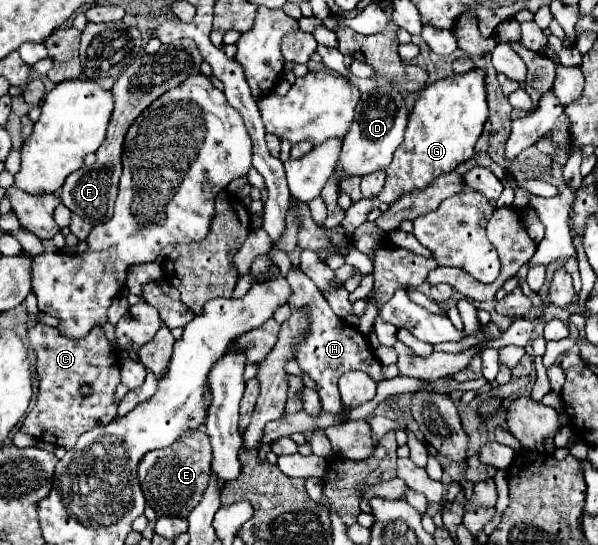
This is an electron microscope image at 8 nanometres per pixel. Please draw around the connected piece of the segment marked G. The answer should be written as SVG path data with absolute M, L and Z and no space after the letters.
M481 69L453 75L421 89L409 115L405 139L395 151L393 163L385 169L385 187L373 199L361 199L345 211L345 219L341 223L345 233L351 237L373 207L379 207L381 203L393 203L403 193L425 189L439 175L453 171L463 161L469 161L473 157L473 149L483 131L487 115L489 109L485 99L485 73Z

